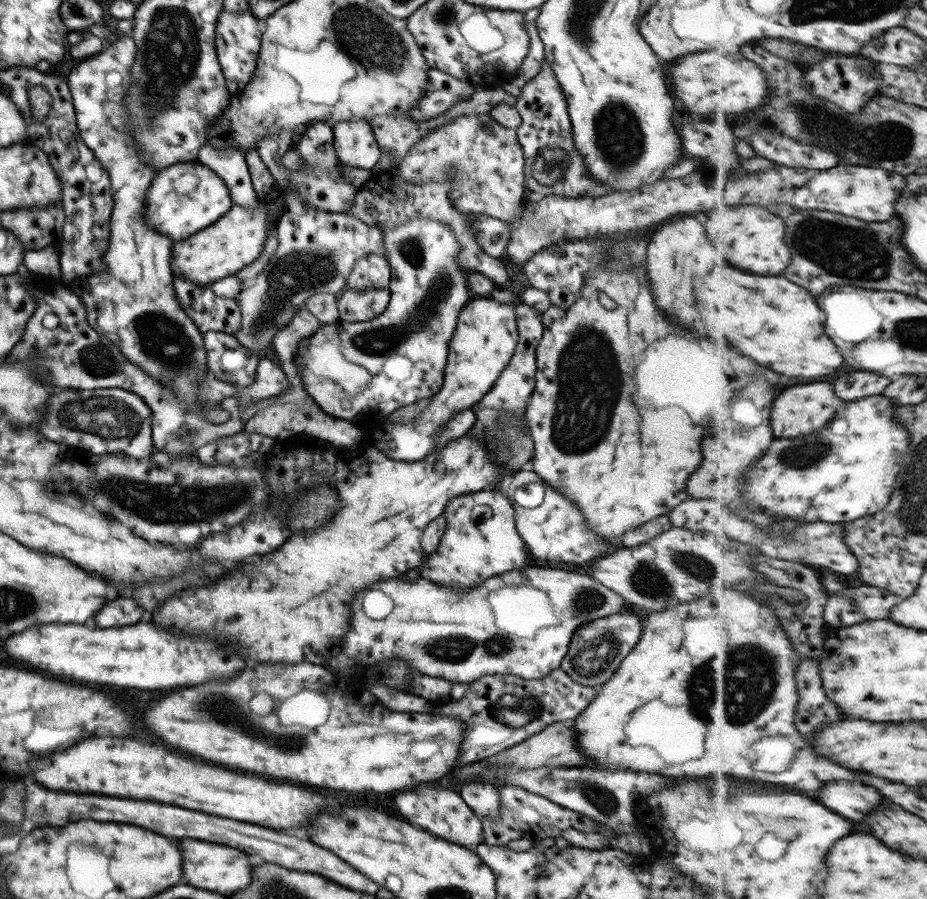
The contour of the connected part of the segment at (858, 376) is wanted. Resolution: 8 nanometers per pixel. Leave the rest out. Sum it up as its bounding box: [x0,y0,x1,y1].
[833,370,892,402]

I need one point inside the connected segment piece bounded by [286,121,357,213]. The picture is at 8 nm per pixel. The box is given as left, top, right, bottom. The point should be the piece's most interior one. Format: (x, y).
(319, 183)

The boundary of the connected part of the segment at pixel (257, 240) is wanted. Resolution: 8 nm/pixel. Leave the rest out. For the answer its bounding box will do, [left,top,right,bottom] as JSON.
[169,202,267,285]

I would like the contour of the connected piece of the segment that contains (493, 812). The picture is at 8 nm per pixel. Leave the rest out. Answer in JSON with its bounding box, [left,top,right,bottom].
[459,781,500,820]

